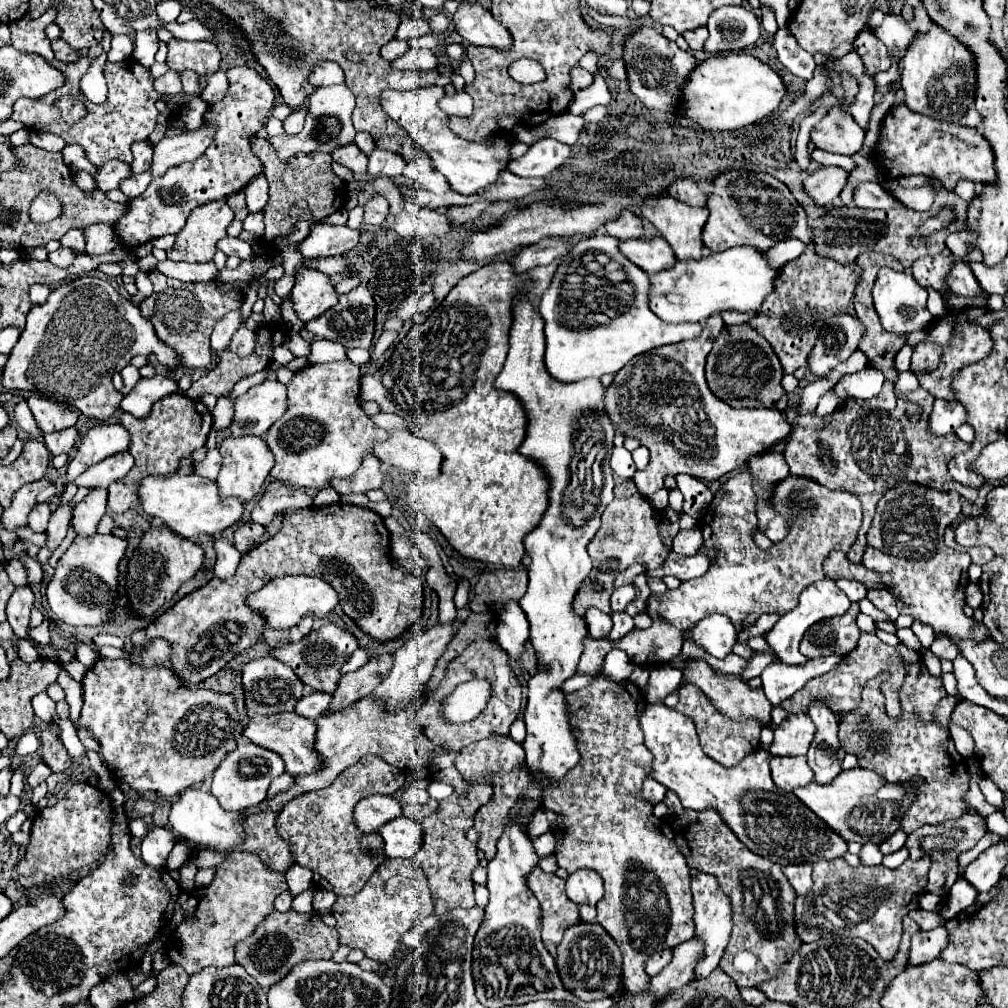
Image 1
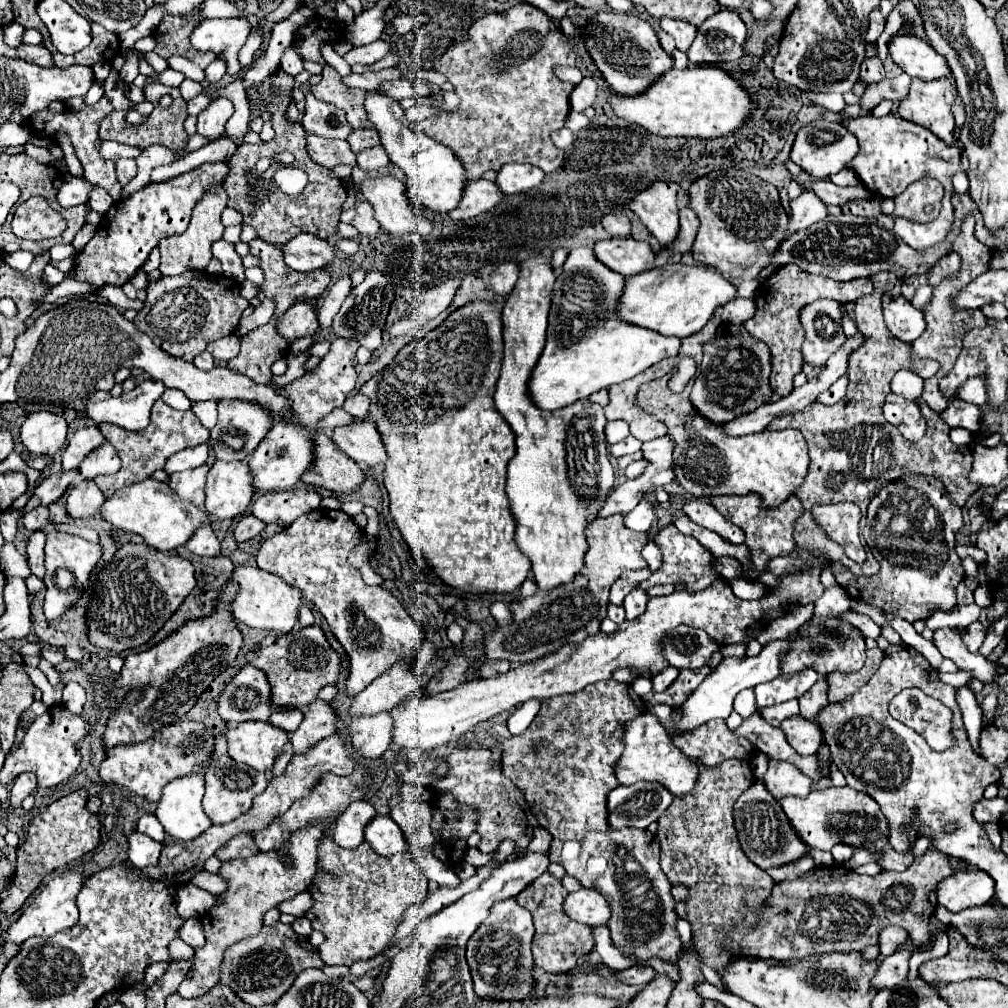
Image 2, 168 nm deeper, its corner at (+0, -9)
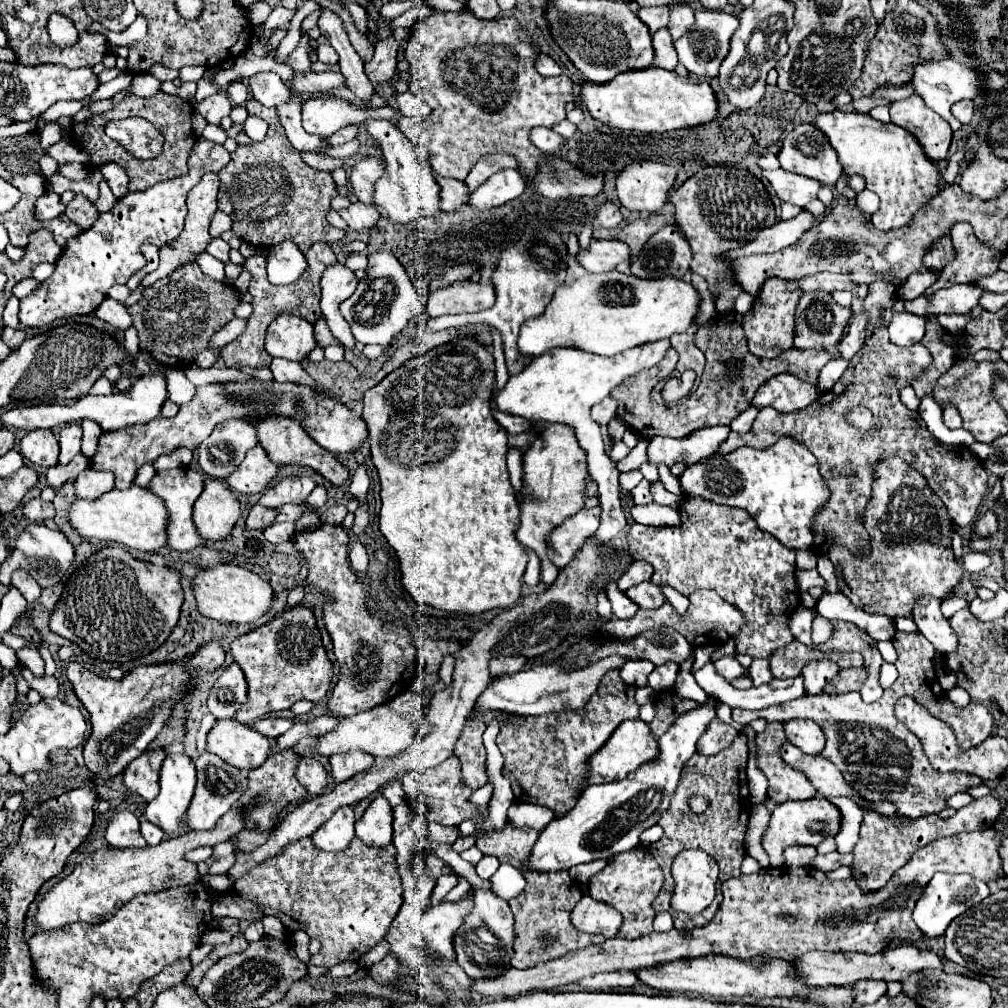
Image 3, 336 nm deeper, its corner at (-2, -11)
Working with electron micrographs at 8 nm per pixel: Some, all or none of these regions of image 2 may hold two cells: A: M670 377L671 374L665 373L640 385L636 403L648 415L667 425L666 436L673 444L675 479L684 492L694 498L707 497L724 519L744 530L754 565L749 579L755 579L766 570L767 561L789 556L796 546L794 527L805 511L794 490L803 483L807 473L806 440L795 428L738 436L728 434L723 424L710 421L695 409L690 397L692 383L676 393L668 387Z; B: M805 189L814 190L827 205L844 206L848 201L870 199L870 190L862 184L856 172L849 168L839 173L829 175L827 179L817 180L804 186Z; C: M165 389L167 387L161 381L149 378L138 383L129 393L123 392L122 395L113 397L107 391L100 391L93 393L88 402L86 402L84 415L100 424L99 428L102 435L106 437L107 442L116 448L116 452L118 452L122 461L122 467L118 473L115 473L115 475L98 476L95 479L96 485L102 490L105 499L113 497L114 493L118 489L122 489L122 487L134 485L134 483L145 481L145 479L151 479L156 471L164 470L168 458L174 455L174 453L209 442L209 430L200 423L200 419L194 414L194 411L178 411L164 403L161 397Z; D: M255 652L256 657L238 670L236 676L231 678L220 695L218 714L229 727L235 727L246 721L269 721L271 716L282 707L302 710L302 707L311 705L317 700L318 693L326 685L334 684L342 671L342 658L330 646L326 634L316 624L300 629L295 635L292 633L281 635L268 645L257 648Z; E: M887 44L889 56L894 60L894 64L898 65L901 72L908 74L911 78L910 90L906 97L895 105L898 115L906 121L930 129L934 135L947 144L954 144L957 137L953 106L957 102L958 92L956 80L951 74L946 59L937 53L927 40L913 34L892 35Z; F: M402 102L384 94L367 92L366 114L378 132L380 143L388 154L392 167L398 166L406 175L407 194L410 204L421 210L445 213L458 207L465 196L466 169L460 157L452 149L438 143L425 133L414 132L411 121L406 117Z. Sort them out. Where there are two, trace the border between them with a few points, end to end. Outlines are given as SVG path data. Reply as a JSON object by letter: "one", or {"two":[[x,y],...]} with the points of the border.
{"A":{"two":[[793,495],[773,507],[767,507],[754,492],[707,497]]},"B":{"two":[[827,179],[839,185],[854,185],[860,181]]},"C":{"two":[[161,398],[151,406],[149,423],[141,430],[129,430],[106,421],[100,424]]},"D":{"two":[[249,663],[259,668],[265,674],[272,689],[272,700],[281,707]]},"E":{"two":[[950,74],[931,80],[917,77],[911,78]]},"F":"one"}

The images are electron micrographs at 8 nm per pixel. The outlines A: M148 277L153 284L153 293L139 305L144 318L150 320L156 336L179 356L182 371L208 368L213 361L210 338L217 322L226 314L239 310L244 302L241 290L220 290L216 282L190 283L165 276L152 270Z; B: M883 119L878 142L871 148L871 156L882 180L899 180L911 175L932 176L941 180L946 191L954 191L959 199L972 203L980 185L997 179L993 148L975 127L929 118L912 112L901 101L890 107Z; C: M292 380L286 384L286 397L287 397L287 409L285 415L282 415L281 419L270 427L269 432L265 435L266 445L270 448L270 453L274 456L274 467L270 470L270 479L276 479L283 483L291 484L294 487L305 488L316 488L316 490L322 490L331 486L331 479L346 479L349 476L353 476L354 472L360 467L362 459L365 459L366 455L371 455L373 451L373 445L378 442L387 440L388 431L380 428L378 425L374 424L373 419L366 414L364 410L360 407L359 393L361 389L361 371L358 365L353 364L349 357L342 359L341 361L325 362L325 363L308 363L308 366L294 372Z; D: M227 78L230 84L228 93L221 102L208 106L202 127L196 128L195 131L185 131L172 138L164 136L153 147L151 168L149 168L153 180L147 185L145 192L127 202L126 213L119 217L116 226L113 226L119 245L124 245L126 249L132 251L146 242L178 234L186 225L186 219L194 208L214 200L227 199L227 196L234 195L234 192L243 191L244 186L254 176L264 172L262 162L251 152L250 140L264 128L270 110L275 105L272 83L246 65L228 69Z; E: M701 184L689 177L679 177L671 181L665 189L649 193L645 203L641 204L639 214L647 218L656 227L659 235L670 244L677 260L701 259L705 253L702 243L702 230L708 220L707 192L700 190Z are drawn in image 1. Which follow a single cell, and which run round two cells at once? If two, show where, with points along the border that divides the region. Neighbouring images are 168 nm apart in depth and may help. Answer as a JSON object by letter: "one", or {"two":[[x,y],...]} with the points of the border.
{"A":"one","B":{"two":[[978,186],[971,179],[962,178],[953,187],[953,190]]},"C":"one","D":{"two":[[205,123],[214,127],[214,136],[207,148],[194,159],[172,166],[153,179]]},"E":{"two":[[665,188],[669,195],[689,205],[706,205]]}}

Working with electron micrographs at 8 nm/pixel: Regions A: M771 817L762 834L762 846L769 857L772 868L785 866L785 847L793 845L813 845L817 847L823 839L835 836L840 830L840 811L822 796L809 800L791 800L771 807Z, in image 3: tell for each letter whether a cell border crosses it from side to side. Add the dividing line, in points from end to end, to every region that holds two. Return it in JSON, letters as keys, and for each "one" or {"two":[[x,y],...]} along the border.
{"A":"one"}

